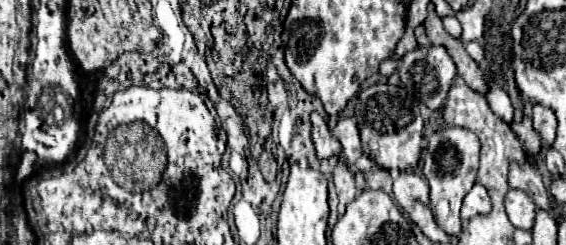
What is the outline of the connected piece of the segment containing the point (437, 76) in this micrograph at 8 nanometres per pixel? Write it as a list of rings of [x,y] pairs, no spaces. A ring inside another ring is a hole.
[[[419,46],[413,52],[407,52],[401,58],[401,68],[397,68],[397,72],[399,72],[405,88],[419,102],[423,102],[429,110],[439,110],[443,106],[447,92],[449,92],[449,86],[451,86],[451,80],[457,74],[453,60],[447,54],[447,50],[443,50],[443,46]]]

